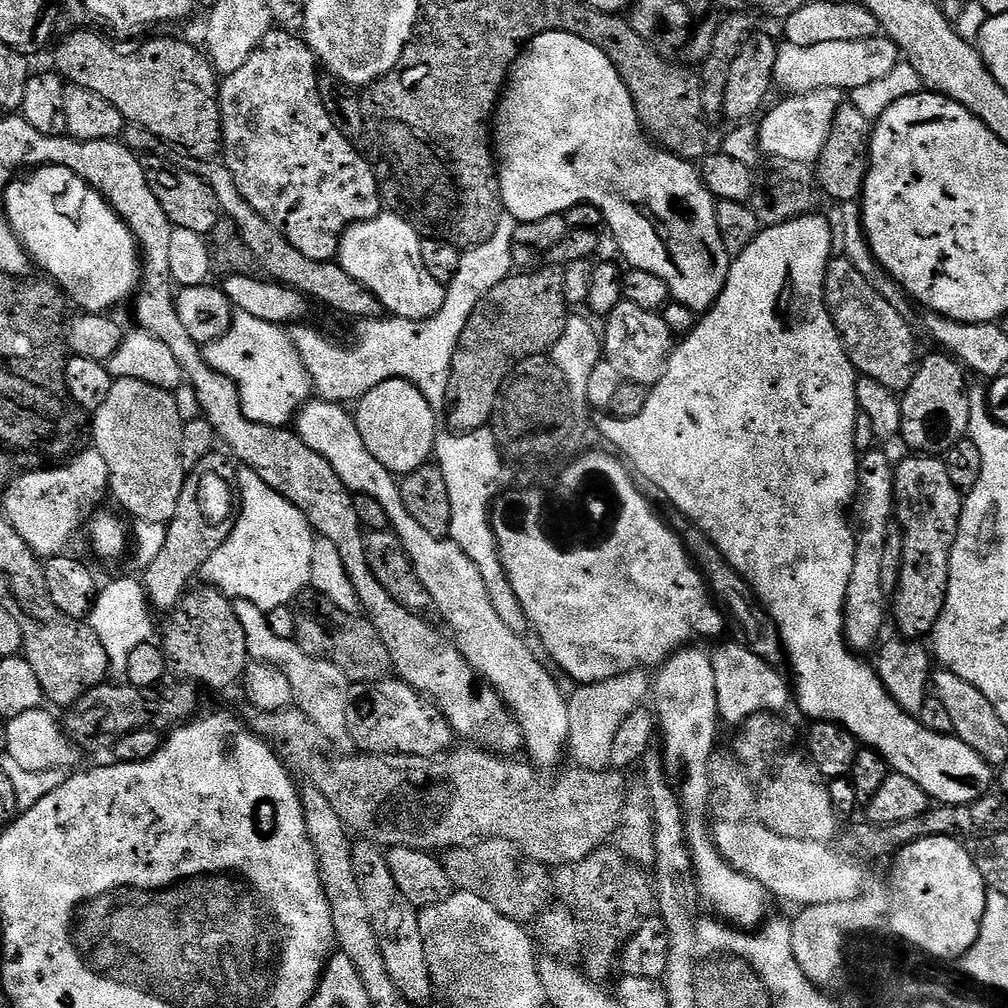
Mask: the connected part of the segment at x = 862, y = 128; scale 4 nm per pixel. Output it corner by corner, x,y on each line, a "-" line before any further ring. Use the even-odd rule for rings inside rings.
845,102
837,110
830,126
826,146
820,159
814,165
816,182
820,185
821,193
835,202
846,200
859,201
864,195
864,183
868,177
868,165
872,155
873,121
860,113
851,102

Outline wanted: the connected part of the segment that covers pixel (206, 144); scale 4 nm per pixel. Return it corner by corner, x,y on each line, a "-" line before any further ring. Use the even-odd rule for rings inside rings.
88,26
77,28
75,31
69,32
60,41
61,44
56,48
56,64
55,71
64,77
69,85
77,84
86,90
94,90
94,94
106,98
106,102
110,102
110,106
114,106
114,110
118,110
118,114
122,114
125,121
129,125
136,125
145,128
155,138
165,140
168,144
181,144
188,152
193,152
196,156
208,156
204,158
212,158
212,156
221,151
222,141
224,138
224,127
220,121
220,85
218,83
218,73
209,57
203,51
196,52
196,48
192,44
187,44
184,40
171,40
168,36
160,36
157,40
144,40
141,44
135,44
132,40
111,40
108,36
103,36
100,32
91,32

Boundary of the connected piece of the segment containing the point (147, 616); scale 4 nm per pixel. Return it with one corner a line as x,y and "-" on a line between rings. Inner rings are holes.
139,579
112,580
105,588
103,585
97,591
96,603
86,620
98,634
113,673
124,674
131,652
153,639
152,616
154,617
154,609
148,603
148,595
144,593
144,585

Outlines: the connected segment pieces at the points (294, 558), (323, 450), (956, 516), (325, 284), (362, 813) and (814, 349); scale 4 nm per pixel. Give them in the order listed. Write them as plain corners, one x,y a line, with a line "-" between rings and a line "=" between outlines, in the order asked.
241,467
236,474
236,483
238,515
232,524
232,533
218,550
214,550
214,554
210,554
199,579
233,601
254,602
254,606
267,614
275,608
291,605
311,585
314,533
302,510
266,486
254,470
=
316,398
300,409
295,420
296,435
310,446
310,450
322,454
326,462
334,466
334,474
342,478
349,492
378,498
382,510
388,515
391,531
402,542
418,578
422,578
422,586
430,590
435,611
440,611
445,622
452,627
456,647
466,662
474,666
476,673
495,688
520,723
524,748
532,755
531,763
541,769
558,763
560,755
563,752
565,755
570,734
568,700
560,693
555,678
544,669
543,662
528,649
529,641
516,636
514,630
509,630
502,618
498,618
490,594
486,594
486,582
482,582
482,574
478,574
478,566
466,558
451,538
430,534
430,530
422,530
422,526
410,518
410,510
406,510
400,497
397,477
386,470
370,450
366,450
366,442
362,442
362,434
358,434
353,413
347,407
=
908,454
904,461
896,464
894,516
904,536
904,565
896,593
890,597
890,612
891,615
892,612
896,615
896,624
900,627
901,637
909,640
927,637
942,614
950,578
950,554
960,533
960,515
963,509
962,494
956,489
954,482
950,482
950,474
946,474
946,466
941,457
=
216,162
205,163
208,165
202,168
204,180
214,190
214,198
218,198
221,213
227,219
232,220
234,226
238,226
238,234
242,234
242,242
250,246
250,254
254,254
262,272
264,268
265,277
288,288
293,288
307,297
309,301
317,300
318,303
325,304
326,307
333,308
334,311
341,312
344,316
353,316
353,321
356,322
378,320
385,315
380,299
370,290
366,290
362,282
350,278
350,274
346,274
346,270
338,262
306,258
306,254
294,250
294,246
286,242
284,235
274,226
270,226
270,222
266,222
266,218
262,218
262,214
258,214
258,210
254,210
250,202
246,202
246,198
242,198
242,194
236,189
236,183
230,174
228,165
223,162
212,163
=
252,706
248,710
246,723
253,734
272,745
272,751
279,756
285,768
296,774
301,772
311,787
322,790
322,794
326,794
326,802
334,806
338,818
342,818
349,830
373,844
388,848
417,848
436,854
441,850
463,848
478,840
495,838
514,842
514,846
518,846
525,856
542,865
575,866
591,852
605,847
615,837
620,824
626,795
625,773
620,770
590,772
586,768
571,766
551,784
539,776
541,773
531,763
523,764
516,760
520,758
505,758
476,746
460,746
464,748
435,758
402,756
395,752
327,756
323,752
326,744
320,731
299,708
289,706
267,712
=
821,214
799,216
785,224
773,228
764,228
742,250
742,254
735,257
732,267
728,270
728,281
716,304
709,308
697,319
694,330
683,337
673,347
672,357
668,359
666,370
657,384
651,385
648,401
642,412
633,420
620,420
609,414
604,414
595,421
596,428
610,445
637,473
641,472
666,499
673,505
675,511
688,517
691,524
701,528
710,542
718,546
718,550
742,574
742,578
751,586
753,596
760,599
764,609
768,611
769,618
775,622
776,629
784,643
784,655
787,667
792,667
796,675
794,680
794,700
800,703
800,708
809,716
812,722
827,722
838,724
845,728
851,736
855,736
861,745
873,748
878,754
884,756
892,772
910,778
910,782
918,782
918,786
937,805
970,804
989,795
994,788
994,768
987,764
966,742
959,740
955,734
943,736
934,734
934,730
926,730
913,713
903,712
890,698
886,686
876,673
871,663
864,661
863,655
857,654
850,647
848,638
844,634
844,607
846,606
846,586
850,586
850,574
854,570
854,550
856,549
856,536
854,528
848,525
844,517
844,507
853,503
856,494
856,466
858,453
854,442
854,422
858,415
856,406
856,381
858,373
853,368
850,358
846,354
844,344
840,341
838,330
828,313
824,301
824,283
829,260
833,259
832,244
834,248
834,228
828,225
828,220

